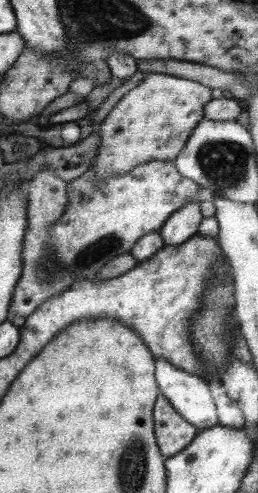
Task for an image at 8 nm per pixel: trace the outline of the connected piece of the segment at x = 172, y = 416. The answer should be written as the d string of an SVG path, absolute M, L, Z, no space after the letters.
M161 392L154 403L153 431L163 458L180 453L198 434L198 428L186 422Z

